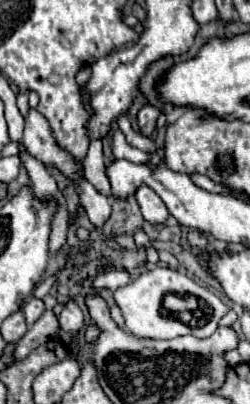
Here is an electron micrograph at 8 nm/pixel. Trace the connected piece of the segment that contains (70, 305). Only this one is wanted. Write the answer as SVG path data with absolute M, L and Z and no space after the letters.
M72 298L66 300L66 304L64 304L62 314L60 314L58 320L60 320L60 328L66 330L66 332L70 332L70 334L78 334L82 330L82 326L84 326L82 310L78 308L78 304Z

